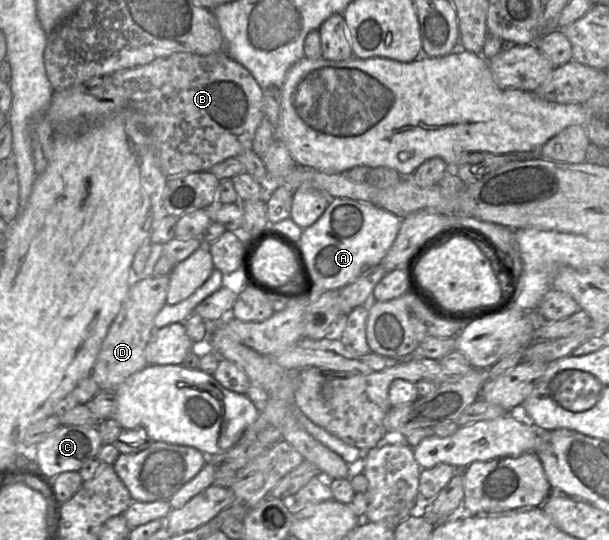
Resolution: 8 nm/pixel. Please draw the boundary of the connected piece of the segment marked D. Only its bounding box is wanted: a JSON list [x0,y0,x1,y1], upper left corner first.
[90,275,169,390]

